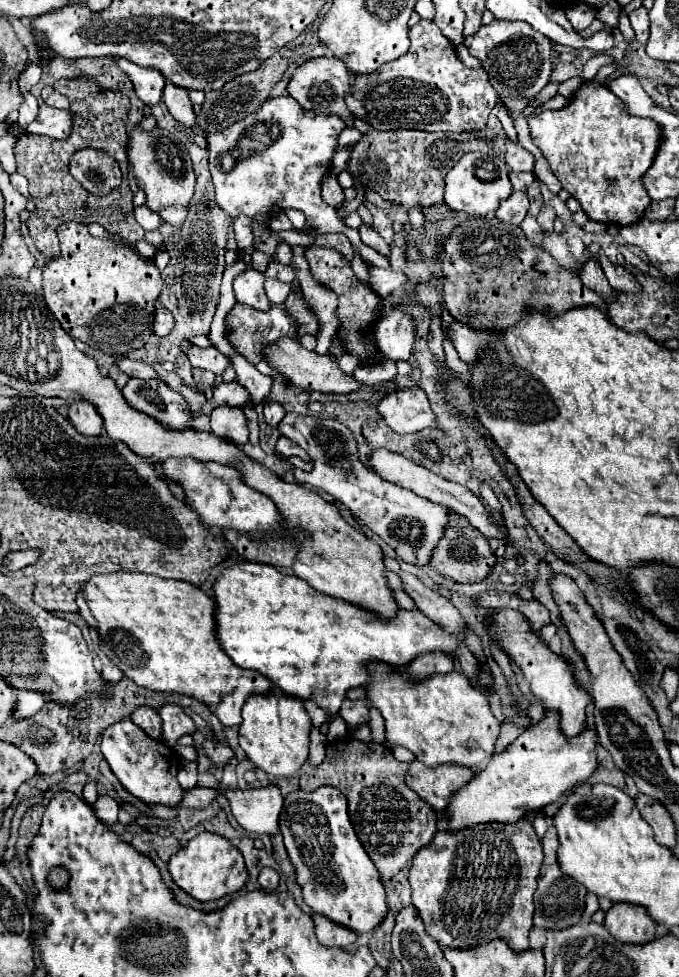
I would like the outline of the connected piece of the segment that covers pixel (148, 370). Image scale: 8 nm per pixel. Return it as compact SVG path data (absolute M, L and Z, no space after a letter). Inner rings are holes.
M128 356L118 358L116 366L118 366L124 374L134 376L134 378L158 378L158 372L156 372L152 366L148 366L146 362L140 362L140 360L132 360L132 358L128 358Z

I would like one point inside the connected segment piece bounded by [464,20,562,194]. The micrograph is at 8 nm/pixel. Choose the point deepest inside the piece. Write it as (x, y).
(518, 60)

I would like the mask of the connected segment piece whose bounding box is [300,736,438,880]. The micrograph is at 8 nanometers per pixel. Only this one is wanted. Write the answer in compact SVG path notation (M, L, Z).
M348 736L346 744L330 748L326 760L308 778L300 778L300 788L304 792L312 792L320 786L340 788L348 800L348 816L358 840L384 880L390 880L404 866L410 866L414 854L428 846L436 834L436 812L404 782L408 768L410 764L398 762L388 746L362 744Z

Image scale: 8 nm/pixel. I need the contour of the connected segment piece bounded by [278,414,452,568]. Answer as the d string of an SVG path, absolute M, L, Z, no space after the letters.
M286 414L278 424L278 432L280 436L292 440L302 450L306 450L312 460L312 472L302 472L300 476L296 476L298 482L308 482L318 490L332 494L366 528L378 534L388 546L392 546L396 550L396 556L406 564L418 568L430 566L432 550L436 548L436 542L444 536L452 510L428 502L426 498L412 494L412 490L404 490L392 482L384 482L378 474L368 470L368 466L358 460L356 442L350 430L338 420Z

